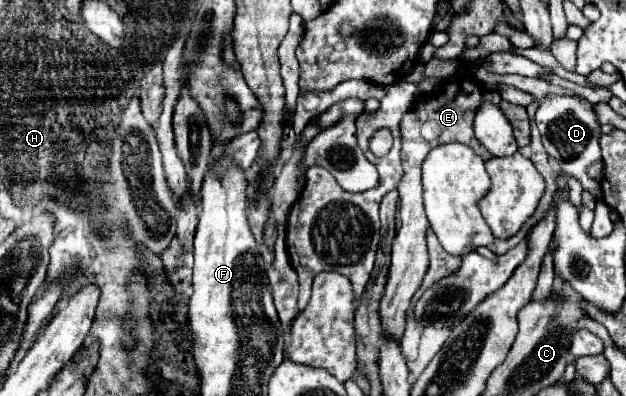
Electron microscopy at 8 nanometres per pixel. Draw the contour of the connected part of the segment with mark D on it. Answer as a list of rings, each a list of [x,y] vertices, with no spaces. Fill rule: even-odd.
[[[546,96],[540,106],[538,106],[538,112],[536,112],[536,126],[542,134],[542,144],[546,148],[546,152],[558,160],[560,168],[568,174],[568,176],[574,176],[576,180],[582,182],[584,186],[584,178],[586,178],[586,168],[596,162],[596,160],[602,160],[600,156],[600,146],[598,146],[598,138],[600,138],[600,122],[592,110],[592,106],[586,102],[586,100],[580,100],[576,96]]]

